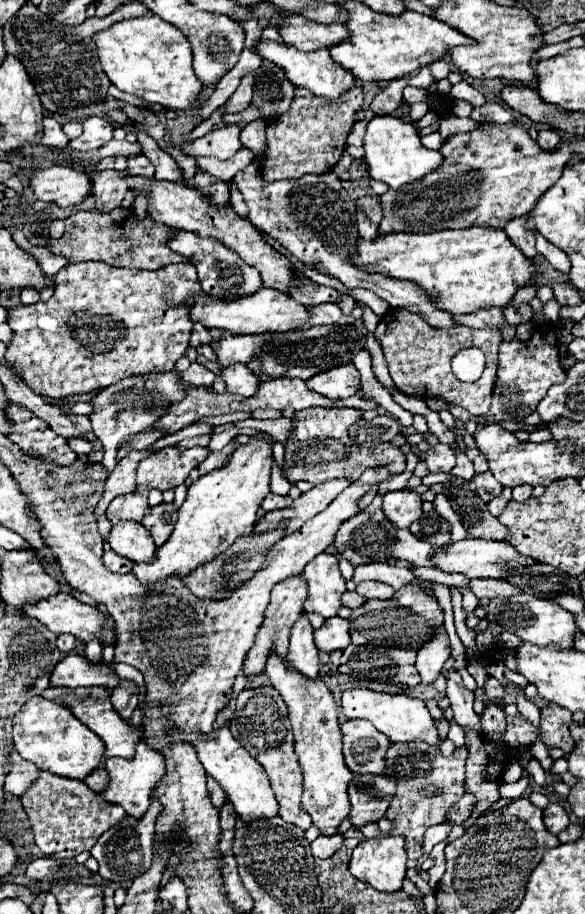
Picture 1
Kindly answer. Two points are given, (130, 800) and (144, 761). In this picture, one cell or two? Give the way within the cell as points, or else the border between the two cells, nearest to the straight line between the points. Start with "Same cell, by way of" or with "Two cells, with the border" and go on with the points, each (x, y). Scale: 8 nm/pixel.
Same cell, by way of (133, 781)

